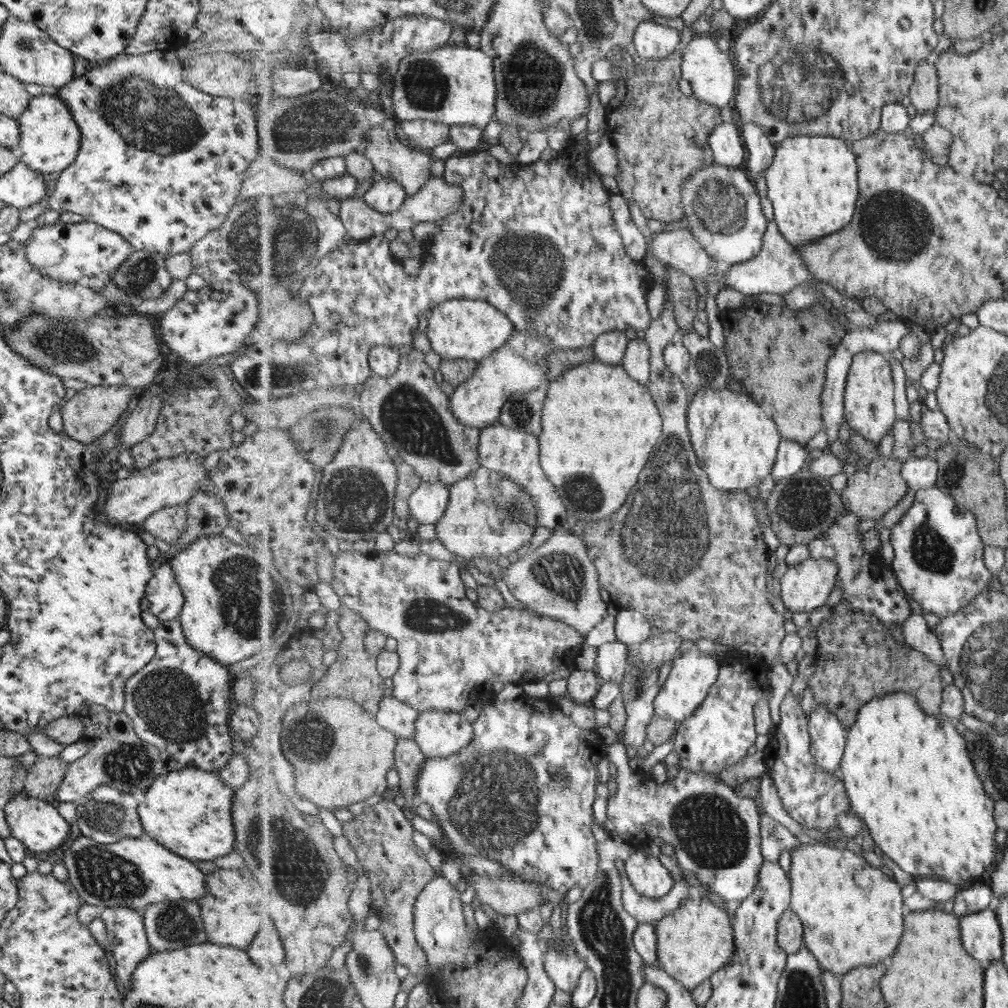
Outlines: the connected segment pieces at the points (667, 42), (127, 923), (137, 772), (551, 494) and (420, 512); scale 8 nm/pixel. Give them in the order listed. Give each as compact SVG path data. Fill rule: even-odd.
M651 20L643 21L636 30L634 46L642 60L654 61L673 54L679 48L681 31Z
M117 905L104 908L99 918L105 925L111 958L115 962L114 978L127 990L136 966L153 952L146 941L142 915Z
M90 704L89 707L83 707L76 717L84 726L86 754L68 764L66 773L54 792L54 803L76 802L99 785L129 793L139 801L151 781L167 771L158 757L158 749L137 738L131 720L125 713L111 713L104 707Z
M497 422L480 431L480 464L489 470L504 474L519 486L523 486L536 502L538 526L557 529L564 526L567 518L565 504L549 477L543 472L540 453L540 437L514 426Z
M439 480L423 482L410 496L410 518L415 518L421 524L437 524L448 509L449 499L449 484Z

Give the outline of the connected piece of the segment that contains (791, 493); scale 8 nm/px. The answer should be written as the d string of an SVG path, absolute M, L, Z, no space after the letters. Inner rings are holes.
M814 476L805 484L793 484L793 480L784 479L778 482L771 490L768 496L768 512L769 518L772 520L771 529L778 536L781 543L791 547L796 544L809 544L813 539L816 539L827 532L836 520L846 512L845 503L843 502L841 492L835 490L829 483L829 478Z

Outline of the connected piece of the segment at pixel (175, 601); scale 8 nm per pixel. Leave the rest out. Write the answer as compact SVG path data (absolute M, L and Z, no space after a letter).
M166 557L153 565L151 579L144 590L144 598L149 602L149 613L161 622L176 619L183 605L183 594L175 583L175 576Z

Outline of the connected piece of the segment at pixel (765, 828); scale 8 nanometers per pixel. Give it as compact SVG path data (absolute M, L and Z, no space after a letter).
M761 814L761 854L763 860L779 862L781 852L797 852L803 842L784 824L768 814Z

